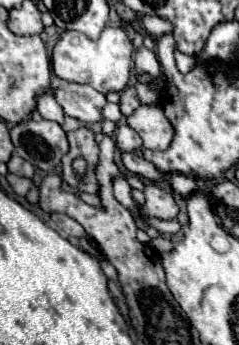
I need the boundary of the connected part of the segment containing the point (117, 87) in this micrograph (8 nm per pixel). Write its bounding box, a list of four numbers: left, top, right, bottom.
[53,27,133,95]

